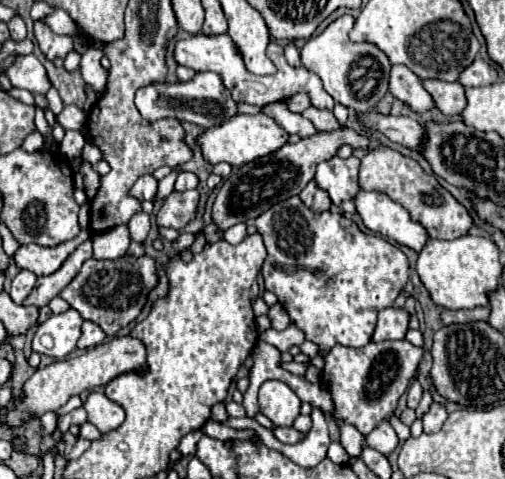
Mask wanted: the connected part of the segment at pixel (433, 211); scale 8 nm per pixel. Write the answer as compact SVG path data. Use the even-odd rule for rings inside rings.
M371 135L374 146L362 159L360 167L360 187L364 191L380 191L386 193L392 201L400 203L414 221L422 223L428 229L432 239L458 239L468 235L472 227L472 217L464 205L460 205L438 181L434 175L426 173L419 163L410 157L383 146Z

